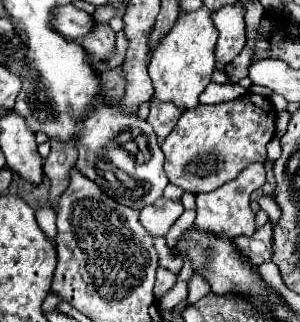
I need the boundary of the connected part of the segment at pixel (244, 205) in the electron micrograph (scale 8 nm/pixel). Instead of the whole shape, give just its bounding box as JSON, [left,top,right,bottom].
[194,163,266,235]

